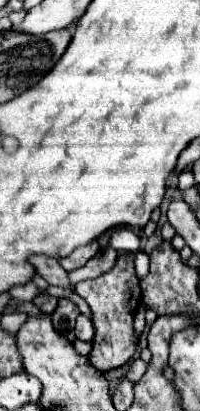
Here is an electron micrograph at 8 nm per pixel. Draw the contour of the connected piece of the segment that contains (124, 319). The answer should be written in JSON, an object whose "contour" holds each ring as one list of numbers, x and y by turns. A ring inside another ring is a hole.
{"contour":[[121,253,111,271,103,273,97,279,77,283,75,291,89,303,93,313,95,339,93,339,93,349,89,353,89,365,93,365,101,373,107,373,109,369,117,369,129,363,137,351,133,315,141,303,141,287,133,267,133,253]]}

